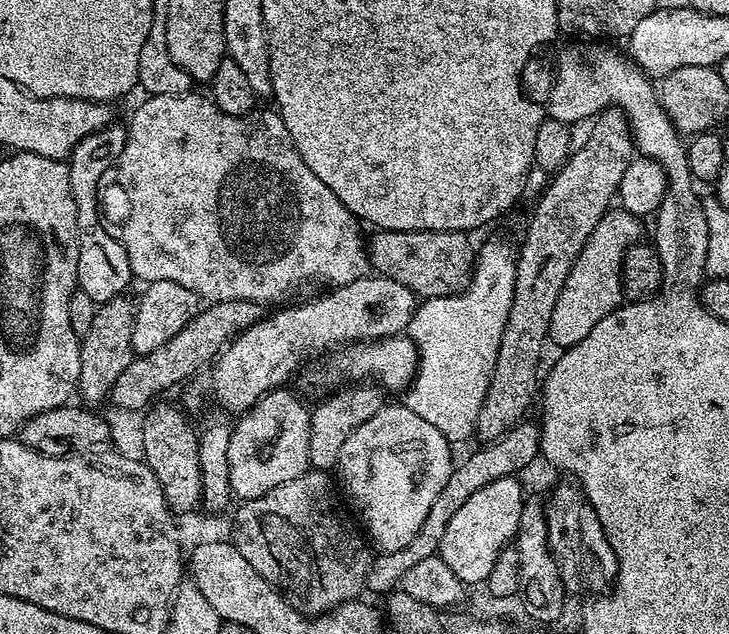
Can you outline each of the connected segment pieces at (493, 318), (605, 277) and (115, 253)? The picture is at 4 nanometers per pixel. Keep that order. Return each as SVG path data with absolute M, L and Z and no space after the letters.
M504 240L479 245L468 289L453 296L427 297L408 323L406 332L416 343L420 364L402 403L450 442L473 439L478 410L482 410L494 374L502 330L510 318L510 302L514 302L516 257L514 248Z
M623 210L609 211L594 226L594 232L578 254L558 298L554 302L554 314L550 314L550 330L547 339L563 350L582 342L606 314L610 314L621 303L622 285L620 271L626 250L641 243L641 217L632 216Z
M113 122L111 124L107 124L102 130L98 130L94 134L90 134L86 138L82 138L82 142L78 142L78 146L74 146L74 150L72 151L71 156L69 156L66 161L68 169L70 170L70 190L72 191L74 206L76 207L76 241L78 242L78 266L76 267L76 283L78 285L79 291L81 293L84 291L85 294L93 300L93 305L96 306L105 304L107 300L115 300L117 298L123 297L125 295L124 291L126 291L128 288L128 283L133 283L134 280L132 271L130 270L130 258L128 257L128 255L126 254L126 250L124 249L124 241L123 239L117 237L115 240L115 238L112 237L106 229L104 229L104 224L102 221L100 221L100 200L98 197L96 197L96 195L98 195L100 192L100 179L102 179L103 176L111 170L111 168L113 171L114 165L120 159L120 155L122 154L122 146L126 142L127 133L127 127L125 127L123 123L119 124L119 122Z

